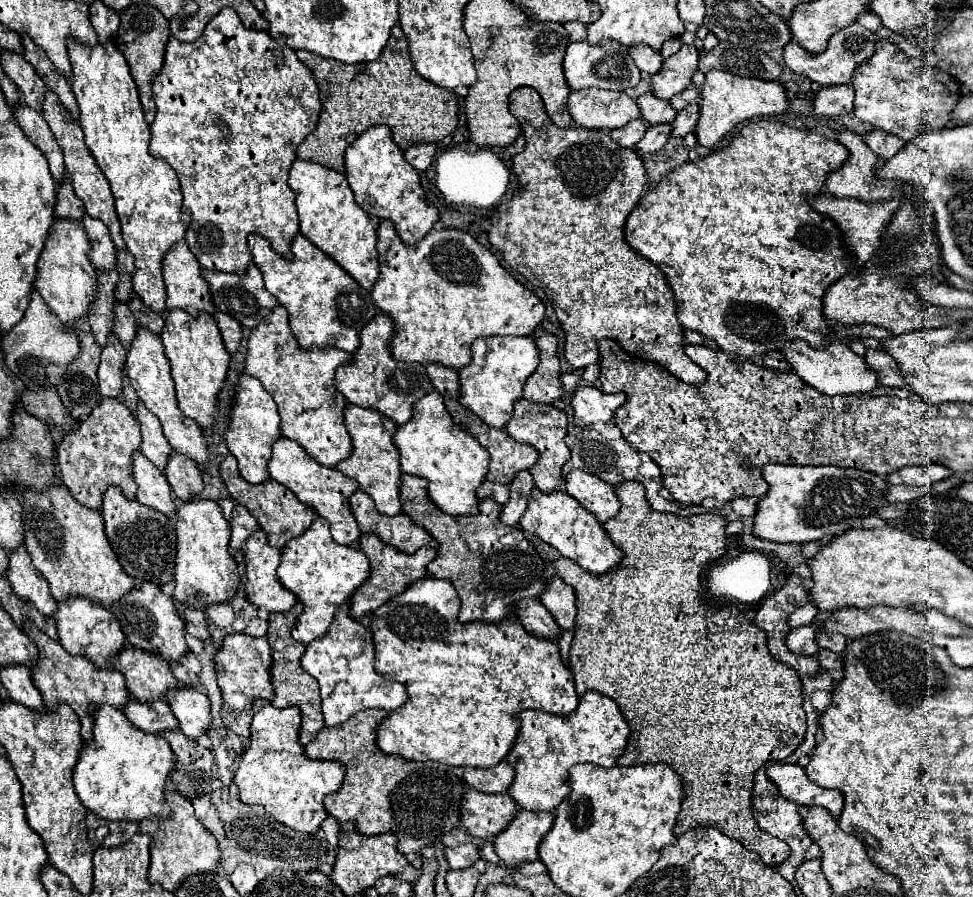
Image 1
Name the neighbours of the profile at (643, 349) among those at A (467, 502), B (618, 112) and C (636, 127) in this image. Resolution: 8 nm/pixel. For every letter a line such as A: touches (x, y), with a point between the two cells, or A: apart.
A: apart
B: touches (589, 128)
C: touches (617, 143)

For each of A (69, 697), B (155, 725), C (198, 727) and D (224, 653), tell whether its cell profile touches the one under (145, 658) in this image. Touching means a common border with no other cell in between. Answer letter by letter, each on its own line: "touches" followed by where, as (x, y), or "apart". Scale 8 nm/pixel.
A: touches (123, 678)
B: touches (146, 701)
C: touches (170, 688)
D: apart

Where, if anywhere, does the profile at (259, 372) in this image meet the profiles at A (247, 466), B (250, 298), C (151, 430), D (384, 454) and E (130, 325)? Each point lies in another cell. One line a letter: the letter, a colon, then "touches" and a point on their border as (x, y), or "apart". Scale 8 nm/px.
A: touches (271, 398)
B: touches (265, 317)
C: apart
D: touches (347, 434)
E: apart

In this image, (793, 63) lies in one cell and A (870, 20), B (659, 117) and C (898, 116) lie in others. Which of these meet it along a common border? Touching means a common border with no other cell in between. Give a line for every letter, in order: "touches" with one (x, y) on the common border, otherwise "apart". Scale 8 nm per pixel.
A: touches (864, 27)
B: apart
C: touches (864, 62)

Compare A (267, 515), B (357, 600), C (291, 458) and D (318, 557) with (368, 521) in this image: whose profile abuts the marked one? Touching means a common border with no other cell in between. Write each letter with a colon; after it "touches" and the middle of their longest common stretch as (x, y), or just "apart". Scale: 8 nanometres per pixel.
A: apart
B: touches (395, 547)
C: touches (351, 511)
D: apart

